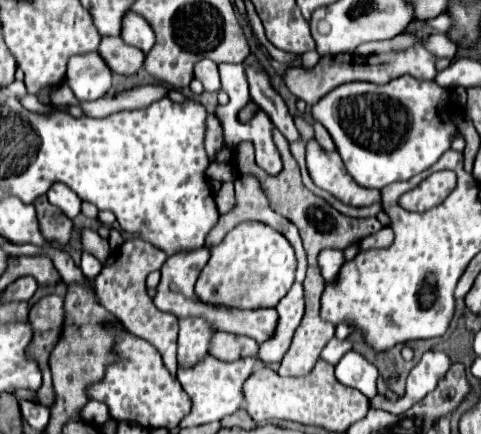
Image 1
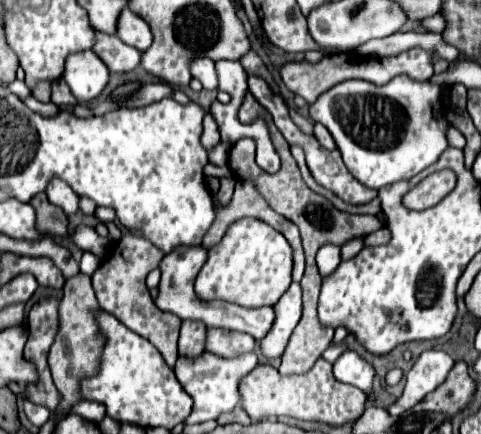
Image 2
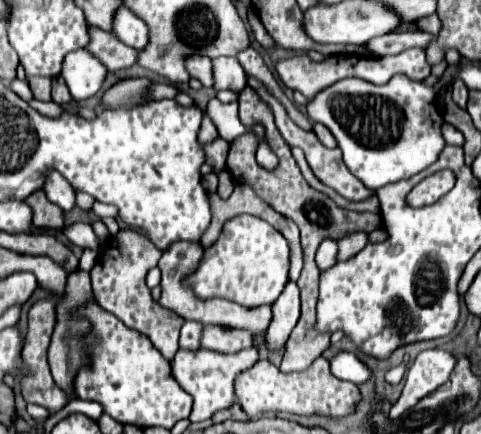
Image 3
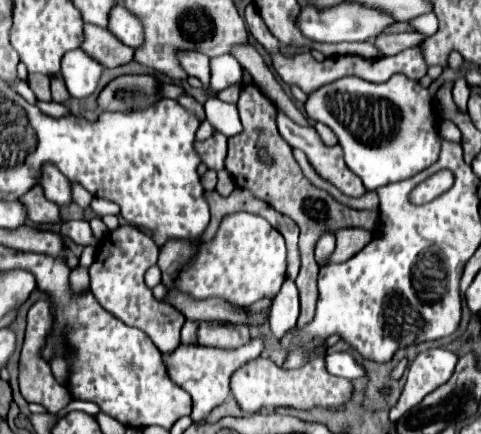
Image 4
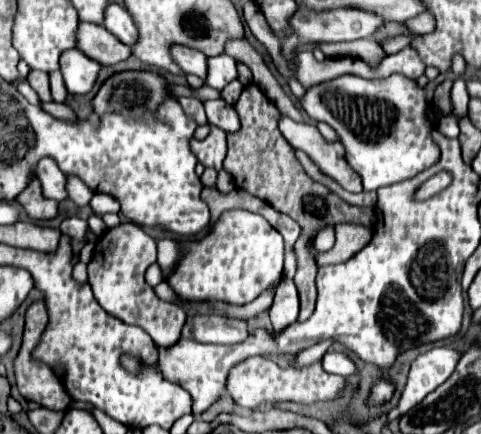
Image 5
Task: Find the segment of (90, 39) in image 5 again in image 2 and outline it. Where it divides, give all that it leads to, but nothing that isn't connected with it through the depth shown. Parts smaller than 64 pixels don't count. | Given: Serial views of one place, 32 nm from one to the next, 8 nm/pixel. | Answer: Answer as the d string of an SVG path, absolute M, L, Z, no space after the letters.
M96 30L96 42L92 52L108 66L110 72L128 72L134 70L140 62L140 52L132 46L126 46L118 36L110 36Z

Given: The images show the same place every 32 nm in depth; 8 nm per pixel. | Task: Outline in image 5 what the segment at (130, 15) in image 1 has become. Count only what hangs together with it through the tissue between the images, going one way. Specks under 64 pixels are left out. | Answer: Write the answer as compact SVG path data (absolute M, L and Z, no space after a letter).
M108 4L104 10L104 28L110 30L120 42L134 46L136 42L136 24L132 20L132 16L128 14L126 8L122 8L120 4Z

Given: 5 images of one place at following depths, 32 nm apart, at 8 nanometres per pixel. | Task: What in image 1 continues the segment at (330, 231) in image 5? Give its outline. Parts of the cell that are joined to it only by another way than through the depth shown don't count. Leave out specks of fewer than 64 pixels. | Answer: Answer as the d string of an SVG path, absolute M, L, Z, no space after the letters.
M324 248L318 254L318 266L320 266L320 272L326 278L326 282L332 282L336 278L342 264L344 264L344 254L336 248Z

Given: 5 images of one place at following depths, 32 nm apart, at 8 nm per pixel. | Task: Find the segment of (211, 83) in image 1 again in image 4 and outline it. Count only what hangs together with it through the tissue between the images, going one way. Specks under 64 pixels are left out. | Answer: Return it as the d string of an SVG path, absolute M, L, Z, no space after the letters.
M178 52L176 58L180 60L180 66L188 76L196 76L202 80L204 86L208 86L208 70L210 70L210 60L202 52Z

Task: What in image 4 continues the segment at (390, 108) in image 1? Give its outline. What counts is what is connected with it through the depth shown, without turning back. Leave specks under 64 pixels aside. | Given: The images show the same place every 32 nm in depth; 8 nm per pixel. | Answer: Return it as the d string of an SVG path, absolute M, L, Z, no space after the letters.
M394 74L394 76L390 76L390 80L386 80L386 82L382 82L382 84L368 82L368 80L362 80L362 78L356 78L356 76L338 78L338 80L330 82L330 84L324 84L322 88L310 92L308 98L306 98L306 102L304 102L304 108L306 108L306 114L308 114L310 120L314 120L314 122L324 122L326 126L330 126L330 128L336 132L338 144L344 148L344 160L346 160L348 168L350 168L354 174L360 176L360 180L362 180L362 184L364 184L366 190L376 190L376 188L380 188L380 186L386 186L386 184L392 184L392 182L400 182L400 180L412 178L412 176L416 176L418 172L426 170L428 166L432 166L432 164L438 160L438 154L440 154L438 120L440 120L440 118L438 118L438 114L434 112L434 100L430 98L428 88L422 88L416 80L410 80L410 78L406 78L404 74Z

